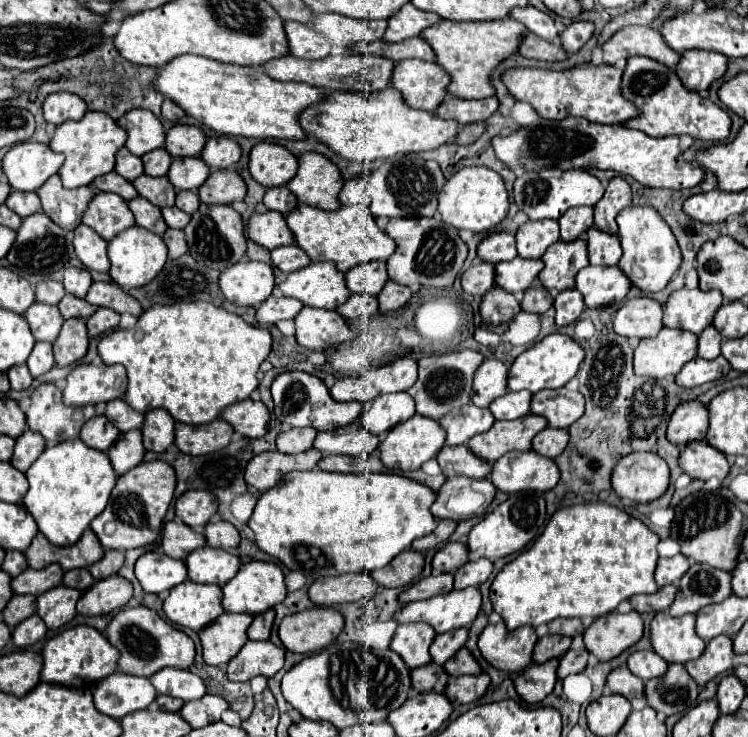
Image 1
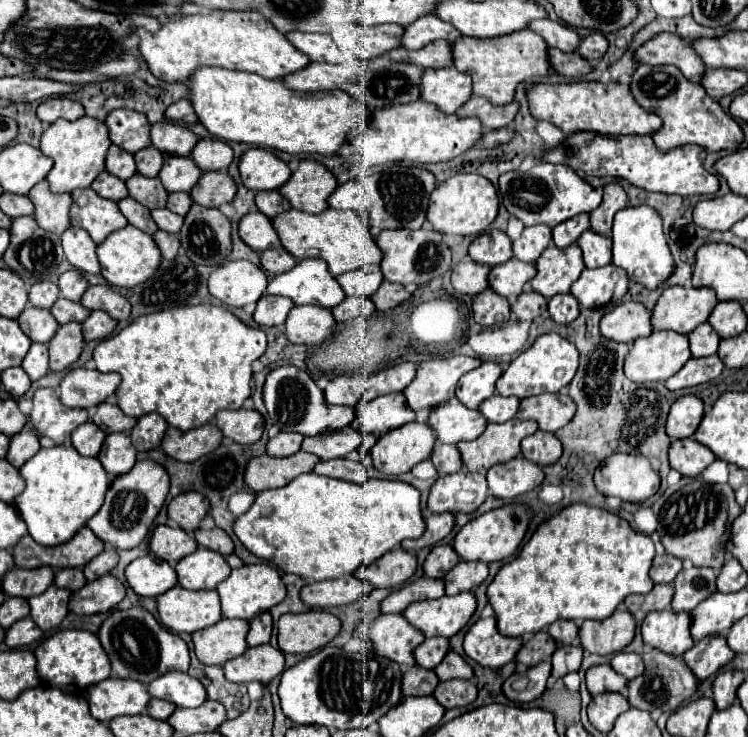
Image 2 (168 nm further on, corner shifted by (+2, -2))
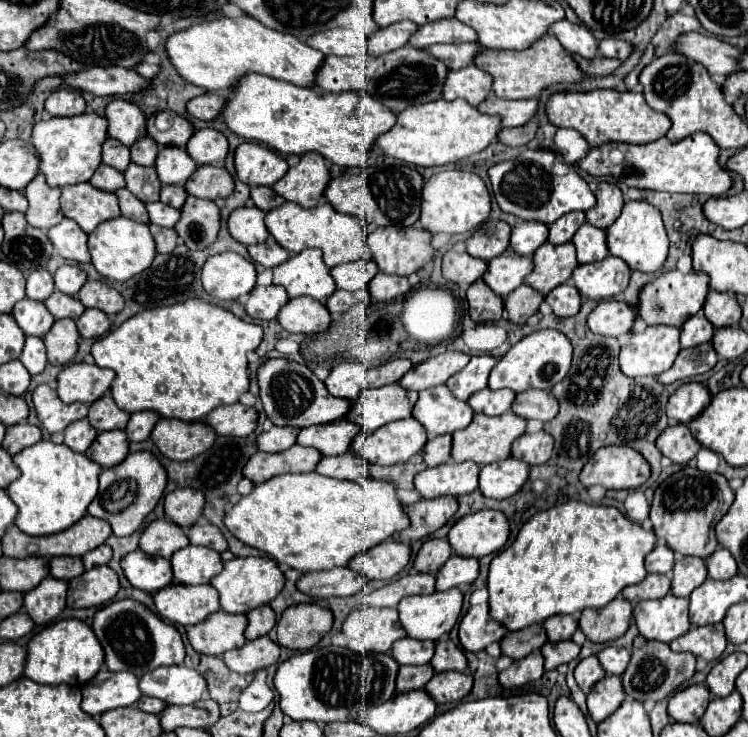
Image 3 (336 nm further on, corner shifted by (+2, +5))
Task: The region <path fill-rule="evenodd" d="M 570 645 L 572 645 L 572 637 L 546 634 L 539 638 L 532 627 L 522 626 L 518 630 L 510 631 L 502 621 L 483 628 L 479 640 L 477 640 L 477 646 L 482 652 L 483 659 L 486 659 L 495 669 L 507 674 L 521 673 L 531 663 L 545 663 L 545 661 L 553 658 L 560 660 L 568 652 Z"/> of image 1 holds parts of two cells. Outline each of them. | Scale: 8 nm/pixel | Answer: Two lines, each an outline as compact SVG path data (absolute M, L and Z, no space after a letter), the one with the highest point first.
M502 621L483 628L477 640L483 659L499 671L521 673L533 663L538 635L534 628L519 627L510 631Z
M546 634L538 639L538 643L534 647L533 663L545 663L553 658L560 660L568 652L570 645L572 645L572 637Z

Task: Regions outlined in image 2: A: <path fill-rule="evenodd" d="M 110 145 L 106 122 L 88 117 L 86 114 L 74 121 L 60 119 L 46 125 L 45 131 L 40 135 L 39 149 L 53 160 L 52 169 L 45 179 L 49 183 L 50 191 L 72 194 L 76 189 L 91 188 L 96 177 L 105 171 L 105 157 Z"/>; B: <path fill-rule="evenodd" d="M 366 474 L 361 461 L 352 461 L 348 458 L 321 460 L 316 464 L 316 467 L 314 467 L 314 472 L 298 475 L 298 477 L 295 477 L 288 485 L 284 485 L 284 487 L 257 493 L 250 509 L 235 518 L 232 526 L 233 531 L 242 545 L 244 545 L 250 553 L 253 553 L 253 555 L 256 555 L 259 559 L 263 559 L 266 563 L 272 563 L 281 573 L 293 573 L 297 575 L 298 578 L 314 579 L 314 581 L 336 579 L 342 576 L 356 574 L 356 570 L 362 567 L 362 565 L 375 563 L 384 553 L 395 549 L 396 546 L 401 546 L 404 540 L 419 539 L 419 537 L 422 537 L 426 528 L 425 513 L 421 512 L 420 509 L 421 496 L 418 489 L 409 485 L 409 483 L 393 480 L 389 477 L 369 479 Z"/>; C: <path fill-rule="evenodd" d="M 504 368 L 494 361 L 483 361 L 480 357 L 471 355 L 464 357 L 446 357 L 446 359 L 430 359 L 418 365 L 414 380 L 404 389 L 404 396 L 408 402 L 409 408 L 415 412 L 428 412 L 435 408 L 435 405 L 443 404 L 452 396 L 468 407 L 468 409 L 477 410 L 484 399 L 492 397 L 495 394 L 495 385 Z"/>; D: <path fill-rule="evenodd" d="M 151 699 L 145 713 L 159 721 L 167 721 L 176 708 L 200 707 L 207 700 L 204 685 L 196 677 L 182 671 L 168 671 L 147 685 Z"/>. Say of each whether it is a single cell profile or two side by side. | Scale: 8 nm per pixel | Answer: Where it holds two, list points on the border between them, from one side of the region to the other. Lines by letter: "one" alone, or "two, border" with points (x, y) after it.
A: one
B: two, border (312, 472), (354, 483), (363, 483), (368, 479)
C: two, border (482, 360), (457, 381), (454, 390), (455, 395)
D: two, border (151, 698), (155, 697), (170, 701), (177, 707)

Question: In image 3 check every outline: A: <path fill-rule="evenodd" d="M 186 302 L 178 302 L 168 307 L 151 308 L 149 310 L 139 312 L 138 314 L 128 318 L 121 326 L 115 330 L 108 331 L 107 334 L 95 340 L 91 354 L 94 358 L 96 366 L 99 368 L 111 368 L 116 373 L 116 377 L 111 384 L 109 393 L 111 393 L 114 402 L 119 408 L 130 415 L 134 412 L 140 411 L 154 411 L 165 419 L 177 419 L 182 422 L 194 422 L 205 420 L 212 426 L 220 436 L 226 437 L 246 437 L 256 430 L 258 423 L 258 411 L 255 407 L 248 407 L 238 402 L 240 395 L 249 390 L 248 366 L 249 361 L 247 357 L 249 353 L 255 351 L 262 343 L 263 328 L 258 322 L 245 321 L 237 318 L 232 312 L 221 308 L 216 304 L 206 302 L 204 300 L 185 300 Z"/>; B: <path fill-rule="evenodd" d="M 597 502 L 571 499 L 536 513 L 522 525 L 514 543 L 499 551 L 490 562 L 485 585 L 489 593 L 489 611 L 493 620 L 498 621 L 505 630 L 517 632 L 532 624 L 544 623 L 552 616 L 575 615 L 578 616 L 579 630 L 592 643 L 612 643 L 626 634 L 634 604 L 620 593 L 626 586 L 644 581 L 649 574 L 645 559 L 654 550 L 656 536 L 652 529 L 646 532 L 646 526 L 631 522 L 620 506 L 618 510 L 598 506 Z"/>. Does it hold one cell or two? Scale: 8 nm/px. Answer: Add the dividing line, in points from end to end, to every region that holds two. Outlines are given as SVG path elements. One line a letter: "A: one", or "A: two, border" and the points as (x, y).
A: two, border (237, 402), (218, 405), (204, 419)
B: two, border (619, 594), (605, 605), (597, 609), (587, 607), (577, 615)

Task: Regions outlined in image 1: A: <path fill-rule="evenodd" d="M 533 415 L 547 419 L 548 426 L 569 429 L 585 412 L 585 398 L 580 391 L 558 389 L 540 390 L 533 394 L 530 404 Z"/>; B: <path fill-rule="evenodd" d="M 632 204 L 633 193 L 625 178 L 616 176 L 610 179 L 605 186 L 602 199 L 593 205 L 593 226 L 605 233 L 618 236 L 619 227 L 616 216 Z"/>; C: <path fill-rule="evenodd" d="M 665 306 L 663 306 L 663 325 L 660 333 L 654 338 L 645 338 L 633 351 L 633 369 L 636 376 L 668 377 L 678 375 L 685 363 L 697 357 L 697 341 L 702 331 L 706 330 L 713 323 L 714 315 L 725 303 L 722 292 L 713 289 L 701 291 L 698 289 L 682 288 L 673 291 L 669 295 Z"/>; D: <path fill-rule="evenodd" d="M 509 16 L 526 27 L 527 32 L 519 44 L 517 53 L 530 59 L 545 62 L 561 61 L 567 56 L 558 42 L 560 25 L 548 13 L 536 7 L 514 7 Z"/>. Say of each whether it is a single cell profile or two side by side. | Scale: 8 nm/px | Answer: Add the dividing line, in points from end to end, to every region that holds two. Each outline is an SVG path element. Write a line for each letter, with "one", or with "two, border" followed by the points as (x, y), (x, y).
A: one
B: one
C: two, border (665, 327), (682, 328), (693, 332), (697, 336)
D: two, border (527, 31), (530, 30), (548, 40), (557, 40)

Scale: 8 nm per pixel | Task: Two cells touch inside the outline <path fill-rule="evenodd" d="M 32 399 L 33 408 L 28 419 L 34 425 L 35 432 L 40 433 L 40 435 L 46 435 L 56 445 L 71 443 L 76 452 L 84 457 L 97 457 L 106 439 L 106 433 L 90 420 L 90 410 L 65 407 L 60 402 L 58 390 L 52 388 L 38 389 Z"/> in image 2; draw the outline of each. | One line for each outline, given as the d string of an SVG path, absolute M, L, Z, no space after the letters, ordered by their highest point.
M38 389L32 399L33 408L28 419L34 425L35 432L46 435L56 445L69 443L72 431L90 420L90 410L65 407L60 402L58 390Z
M88 420L72 431L69 443L77 453L90 458L97 457L105 439L106 433L98 428L92 420Z

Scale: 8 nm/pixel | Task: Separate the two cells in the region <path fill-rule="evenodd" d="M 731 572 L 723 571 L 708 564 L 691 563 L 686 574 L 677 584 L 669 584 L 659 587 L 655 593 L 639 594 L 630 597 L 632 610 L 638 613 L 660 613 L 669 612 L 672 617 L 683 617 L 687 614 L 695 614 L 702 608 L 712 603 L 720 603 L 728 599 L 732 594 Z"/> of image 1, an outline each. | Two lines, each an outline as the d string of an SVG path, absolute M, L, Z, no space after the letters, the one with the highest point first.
M691 563L677 582L677 595L668 612L672 617L695 614L712 603L720 603L732 594L731 572L708 564Z
M669 584L659 587L655 593L639 594L630 597L632 610L638 613L660 613L667 612L675 601L677 595L677 586Z

